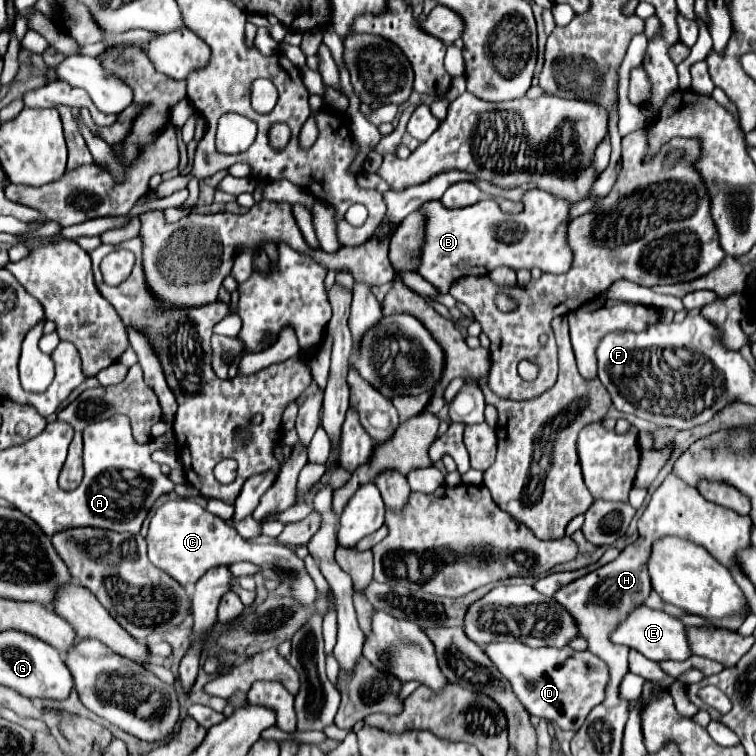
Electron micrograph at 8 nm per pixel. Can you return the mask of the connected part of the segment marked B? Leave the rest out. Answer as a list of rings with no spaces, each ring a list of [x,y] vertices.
[[[544,190],[526,192],[524,212],[520,214],[504,214],[494,198],[460,210],[448,210],[440,200],[430,200],[420,206],[426,218],[426,234],[416,272],[442,294],[458,278],[484,276],[498,266],[510,266],[514,270],[540,268],[542,272],[562,274],[572,264],[572,252],[566,244],[568,210],[568,200],[560,200]]]

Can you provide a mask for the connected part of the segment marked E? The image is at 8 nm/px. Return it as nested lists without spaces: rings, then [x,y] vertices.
[[[644,604],[636,606],[610,634],[610,640],[614,644],[628,646],[630,650],[640,652],[652,662],[662,662],[662,660],[688,660],[690,658],[690,648],[684,632],[684,624],[676,620],[674,616],[662,612],[662,610],[652,610]]]

